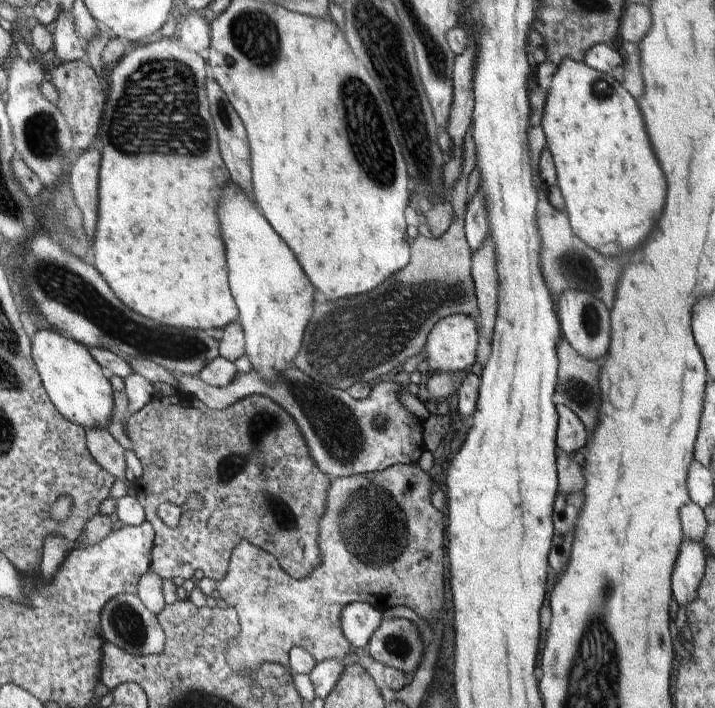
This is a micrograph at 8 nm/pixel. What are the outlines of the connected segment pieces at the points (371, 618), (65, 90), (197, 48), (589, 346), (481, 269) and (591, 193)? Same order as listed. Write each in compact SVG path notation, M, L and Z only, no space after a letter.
M361 602L361 604L343 606L341 616L339 616L339 626L341 626L343 638L351 646L365 648L365 646L369 646L369 638L379 628L381 620L383 620L381 610L373 608L367 602Z
M67 62L67 64L59 64L55 66L51 72L47 72L47 82L53 84L53 88L57 90L57 102L55 108L59 110L59 114L63 116L73 146L77 146L81 152L87 150L89 146L97 144L97 130L99 130L99 118L103 114L103 104L105 104L105 96L103 96L103 88L101 88L101 78L87 66L87 62Z
M193 12L189 16L183 18L183 24L181 24L181 30L179 30L179 44L187 50L193 50L193 52L201 52L201 50L207 50L209 48L209 32L211 32L211 24L207 18L199 16L199 12Z
M569 288L569 290L563 290L557 296L555 310L557 310L561 338L565 338L565 342L579 356L583 356L587 360L599 360L599 356L603 356L607 352L607 346L609 346L609 318L607 318L607 312L611 312L611 310L607 310L599 298L591 296L589 292Z
M489 234L485 236L477 252L471 254L471 280L475 286L475 306L479 310L479 342L475 350L475 360L483 368L491 354L491 336L497 314L497 274Z
M569 58L561 60L547 88L541 130L547 142L545 150L553 158L557 188L561 190L565 202L563 212L567 214L573 234L585 246L605 256L615 256L619 252L637 248L637 244L649 234L657 216L661 214L665 180L649 148L635 100L611 78L611 74L601 74L583 62L577 64Z

